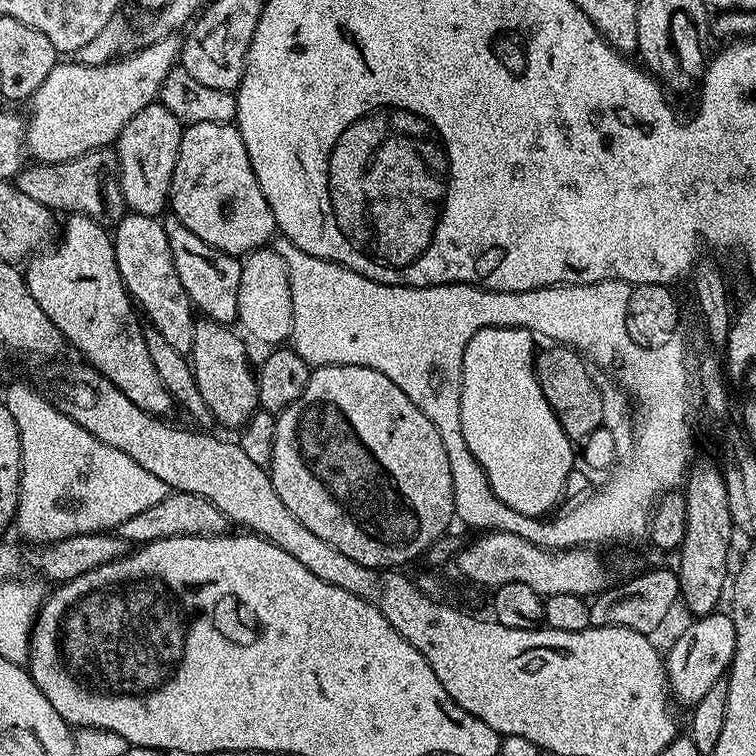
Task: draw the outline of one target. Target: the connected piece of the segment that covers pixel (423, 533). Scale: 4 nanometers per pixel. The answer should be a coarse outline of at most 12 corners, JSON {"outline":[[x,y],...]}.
{"outline":[[325,364],[270,475],[334,550],[399,569],[453,523],[442,434]]}

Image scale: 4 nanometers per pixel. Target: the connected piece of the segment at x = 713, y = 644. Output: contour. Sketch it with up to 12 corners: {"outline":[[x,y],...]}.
{"outline":[[731,615],[699,616],[664,656],[671,695],[691,706],[731,669]]}

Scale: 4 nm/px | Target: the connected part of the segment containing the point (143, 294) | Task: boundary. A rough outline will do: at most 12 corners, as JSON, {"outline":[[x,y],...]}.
{"outline":[[163,223],[114,226],[118,274],[143,319],[191,353],[192,299]]}

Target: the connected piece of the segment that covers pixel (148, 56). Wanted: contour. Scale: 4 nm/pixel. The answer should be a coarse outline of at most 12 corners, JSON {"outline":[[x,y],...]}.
{"outline":[[179,35],[106,64],[57,62],[27,101],[27,151],[109,147],[159,97]]}

